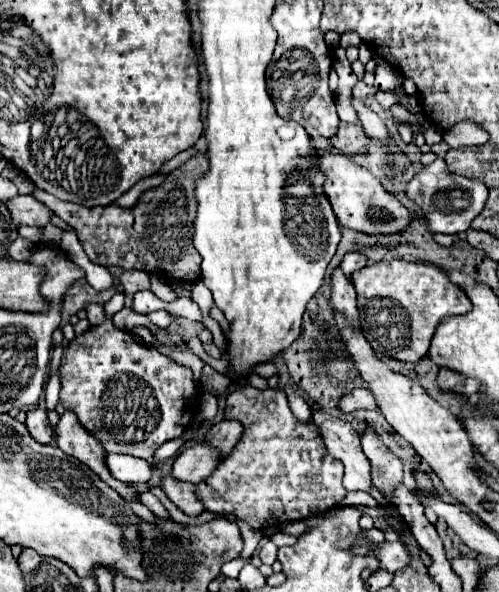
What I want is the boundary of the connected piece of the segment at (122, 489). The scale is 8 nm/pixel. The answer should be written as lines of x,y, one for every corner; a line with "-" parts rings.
66,409
64,415
60,417
58,421
58,427
56,427
56,443
58,447
66,453
66,455
72,455
76,457
78,461
82,461
84,465
88,465
102,481
106,481
112,489
116,489
122,497
136,497
136,491
124,483
120,483
118,479
114,479
106,465
104,465
104,447
100,445
100,441
92,439
92,433
88,433
78,417

